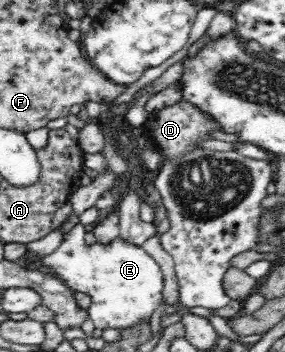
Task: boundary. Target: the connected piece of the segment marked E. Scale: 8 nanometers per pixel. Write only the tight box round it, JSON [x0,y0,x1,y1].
[17,222,166,332]

